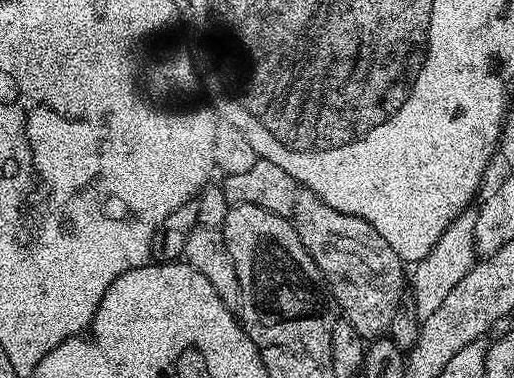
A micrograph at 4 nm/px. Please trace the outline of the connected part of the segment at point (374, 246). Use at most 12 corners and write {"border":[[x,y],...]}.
{"border":[[301,189],[291,218],[340,316],[386,336],[407,269],[363,219]]}

